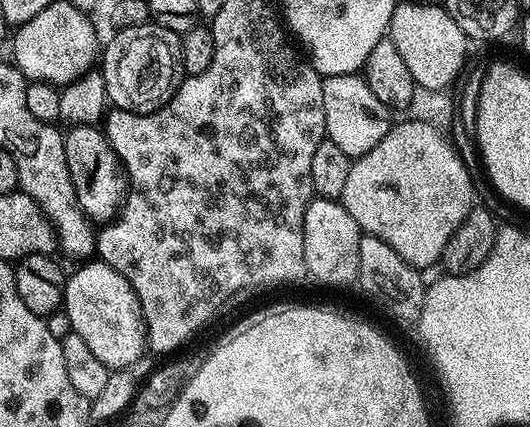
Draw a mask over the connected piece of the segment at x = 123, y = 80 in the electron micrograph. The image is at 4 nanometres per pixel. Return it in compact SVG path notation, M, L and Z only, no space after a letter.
M139 25L138 27L126 27L113 32L108 46L102 49L102 72L104 74L104 86L108 92L109 102L115 108L125 109L131 113L152 113L161 109L176 92L177 85L182 80L180 67L180 38L181 34L174 31L166 31L161 25Z

